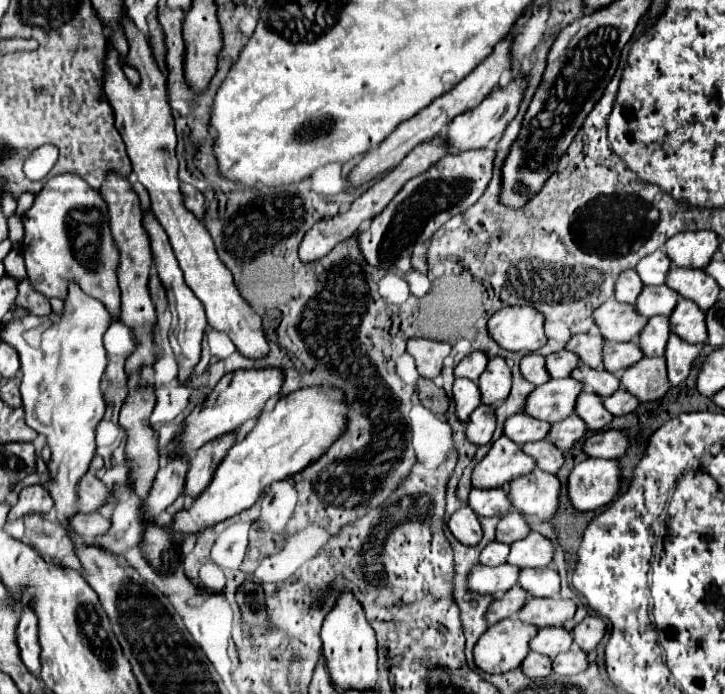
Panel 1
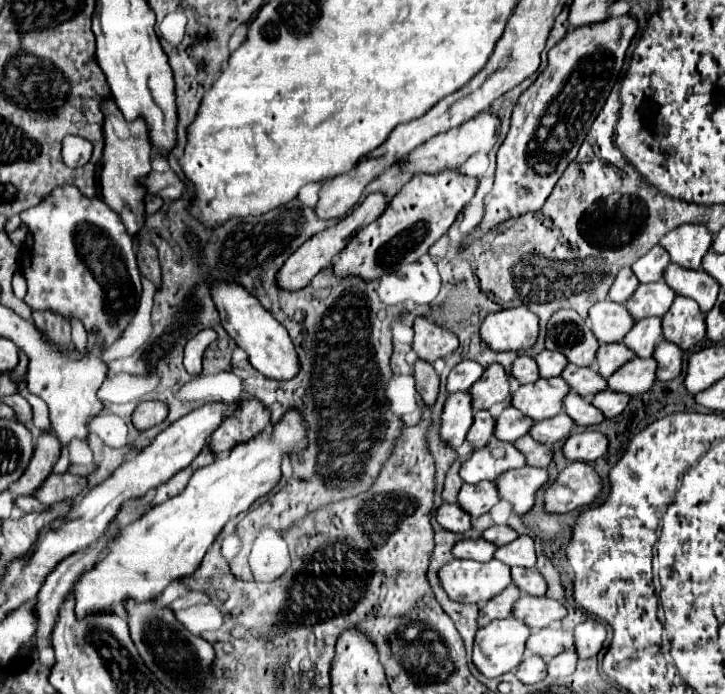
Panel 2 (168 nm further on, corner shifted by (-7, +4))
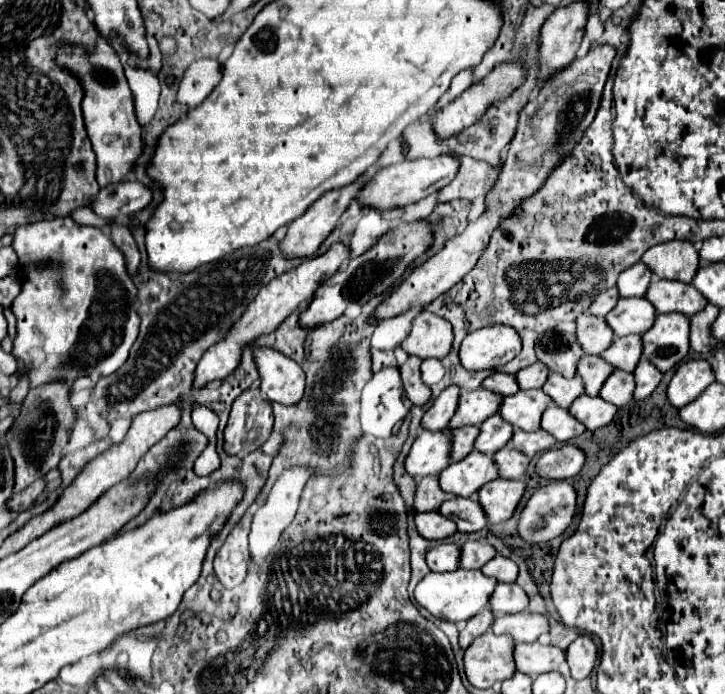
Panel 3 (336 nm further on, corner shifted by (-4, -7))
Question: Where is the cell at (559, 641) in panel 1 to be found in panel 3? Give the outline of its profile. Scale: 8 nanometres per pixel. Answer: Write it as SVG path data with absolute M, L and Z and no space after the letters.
M520 643L514 649L514 661L516 661L516 669L520 673L526 673L530 677L554 671L562 661L564 661L566 653L560 647L548 645L548 643Z

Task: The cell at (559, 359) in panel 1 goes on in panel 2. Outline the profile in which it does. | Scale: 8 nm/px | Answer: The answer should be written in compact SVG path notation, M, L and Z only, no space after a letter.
M543 350L535 356L535 362L539 366L539 376L541 378L553 378L559 376L563 372L563 368L567 366L567 358L561 356L561 352L551 352L551 350Z

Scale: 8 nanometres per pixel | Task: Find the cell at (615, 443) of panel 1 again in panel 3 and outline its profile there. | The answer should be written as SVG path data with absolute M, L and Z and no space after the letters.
M558 445L548 449L536 463L536 473L544 479L550 481L564 481L564 479L572 479L580 473L582 465L586 461L586 453L572 445Z

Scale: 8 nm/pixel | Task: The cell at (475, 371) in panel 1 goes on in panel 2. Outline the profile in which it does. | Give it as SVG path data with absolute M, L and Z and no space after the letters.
M463 360L449 372L445 388L447 388L447 392L467 392L471 388L471 384L479 380L481 374L483 374L483 368L477 362Z

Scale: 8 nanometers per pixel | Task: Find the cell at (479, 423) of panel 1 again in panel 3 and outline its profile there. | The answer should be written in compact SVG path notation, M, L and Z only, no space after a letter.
M478 427L452 429L452 455L450 455L452 463L464 459L474 449L474 441L476 441L478 433L480 433Z

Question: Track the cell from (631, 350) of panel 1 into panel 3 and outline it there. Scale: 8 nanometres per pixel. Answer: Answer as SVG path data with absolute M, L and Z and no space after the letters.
M584 355L578 363L578 373L584 379L586 395L596 397L604 385L604 379L608 379L612 375L612 371L614 371L614 367L610 367L610 363L604 363L604 359L600 359L600 355Z

